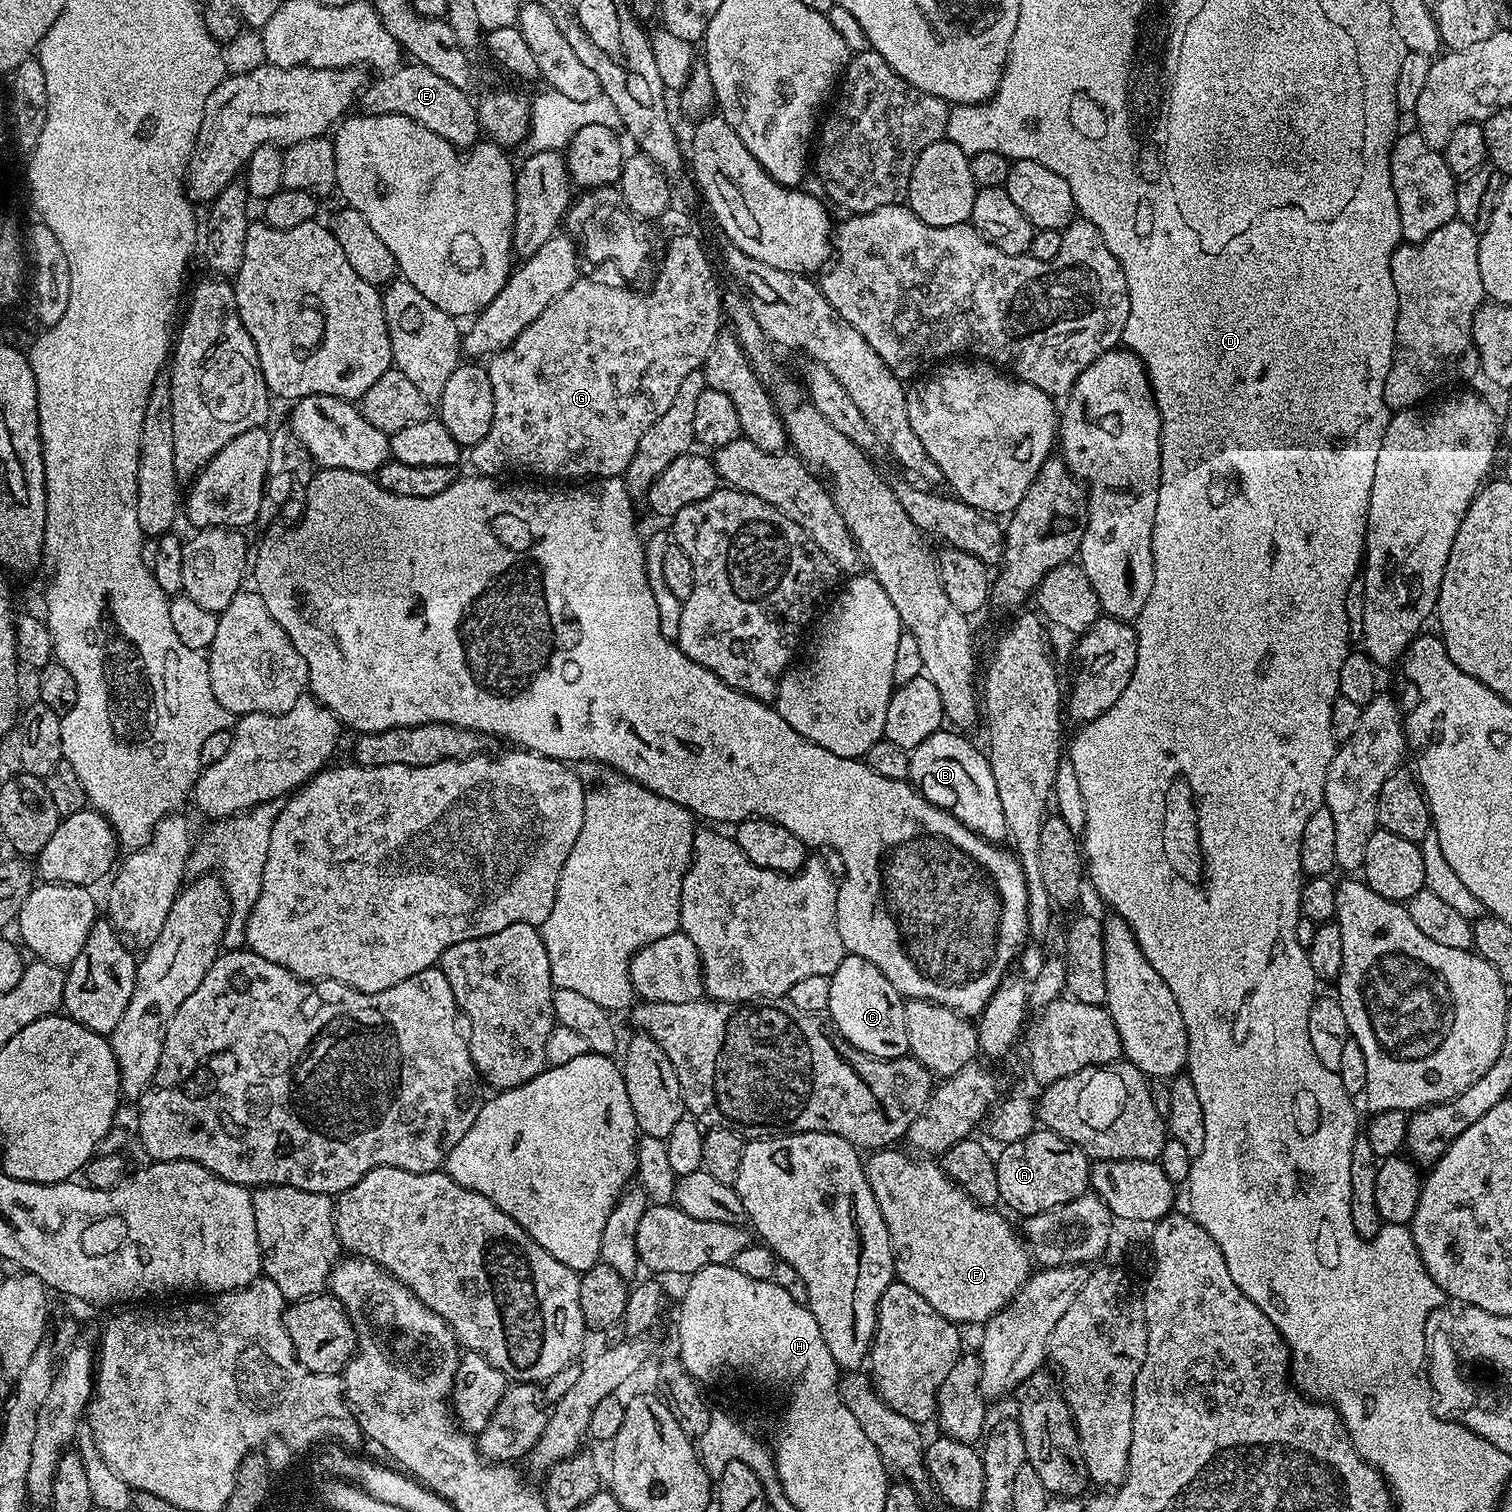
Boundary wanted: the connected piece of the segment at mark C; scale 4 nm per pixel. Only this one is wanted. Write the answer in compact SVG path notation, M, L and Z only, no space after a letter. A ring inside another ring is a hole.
M845 955L844 961L834 970L830 977L830 1002L828 1003L827 1015L832 1016L836 1023L836 1028L840 1031L839 1035L848 1043L854 1045L858 1050L870 1054L879 1060L897 1060L899 1056L909 1055L908 1035L906 1034L906 1014L904 1013L905 997L901 996L896 989L866 958L861 956Z

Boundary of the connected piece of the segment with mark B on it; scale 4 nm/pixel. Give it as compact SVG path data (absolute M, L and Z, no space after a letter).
M941 730L911 749L910 783L930 803L958 818L985 841L1003 841L1008 835L1008 827L990 762L987 755L981 749L979 752L964 736L967 735L956 730Z

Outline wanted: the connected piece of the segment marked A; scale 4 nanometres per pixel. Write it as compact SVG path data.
M1033 1130L1026 1138L1005 1144L999 1151L995 1161L1000 1200L1008 1203L1020 1218L1062 1206L1089 1191L1089 1156L1057 1132Z

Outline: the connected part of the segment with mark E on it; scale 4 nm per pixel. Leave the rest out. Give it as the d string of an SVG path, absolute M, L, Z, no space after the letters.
M404 62L377 76L380 77L373 84L371 81L364 91L359 93L358 108L361 113L370 116L378 114L409 116L414 122L426 126L426 130L442 137L451 134L450 125L455 125L457 121L462 124L469 124L472 121L472 111L475 107L474 100L468 97L469 93L454 86L454 82L446 82L446 78L434 74L434 70L426 66Z

